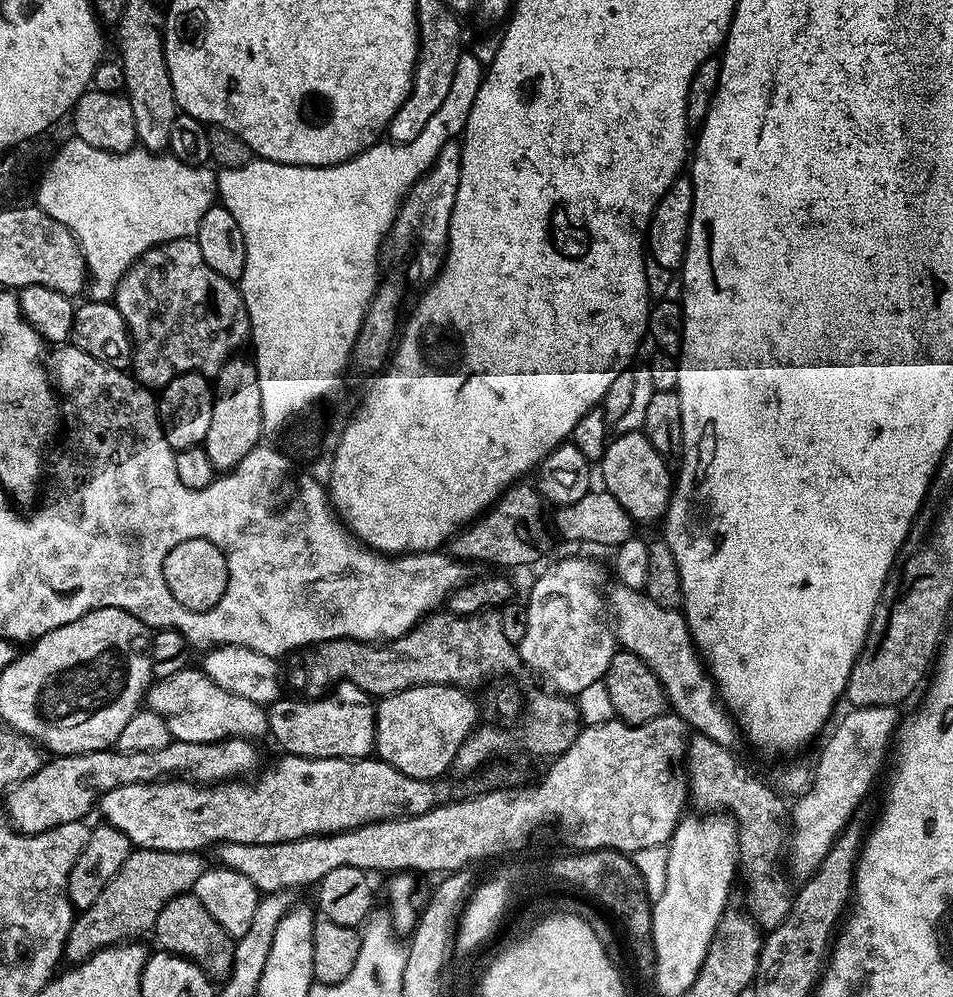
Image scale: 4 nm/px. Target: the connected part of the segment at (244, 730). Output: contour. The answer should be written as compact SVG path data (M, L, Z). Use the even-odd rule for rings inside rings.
M185 666L174 674L159 677L147 689L146 704L151 711L156 712L164 719L173 741L181 744L213 744L229 738L256 738L260 728L262 732L261 705L250 702L250 698L230 694L230 690L222 690L222 686L218 686L218 682L211 680L199 667Z

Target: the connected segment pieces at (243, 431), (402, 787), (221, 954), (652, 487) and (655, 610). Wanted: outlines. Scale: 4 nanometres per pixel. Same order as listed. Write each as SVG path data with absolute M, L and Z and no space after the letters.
M237 354L227 360L222 370L214 377L214 395L210 422L203 442L206 458L210 458L217 473L227 474L250 454L260 443L260 432L265 431L262 418L262 396L258 390L258 374L255 363L251 359L243 360Z
M281 755L281 760L273 768L261 771L253 784L248 782L221 782L215 786L201 786L195 782L189 782L183 778L161 778L151 784L123 784L104 793L98 801L98 812L105 816L107 823L117 828L136 848L153 848L154 850L166 850L167 852L194 852L203 849L203 844L215 846L221 842L246 842L247 844L281 844L307 836L329 836L332 832L345 832L358 826L373 824L379 820L399 820L405 816L417 816L423 812L435 808L438 803L436 797L436 784L431 780L419 780L413 776L402 774L393 764L387 764L379 758L345 758L331 756L330 758L314 758L313 756Z
M194 894L176 896L166 902L166 906L162 906L156 919L155 936L160 943L157 945L163 951L172 952L189 960L191 964L197 964L213 981L223 981L232 972L236 940L226 929L218 926L218 922L214 922L210 910L206 910L206 906L202 906Z
M643 431L620 432L613 435L604 446L604 456L598 461L600 476L604 479L603 491L609 492L614 499L620 503L620 509L624 511L625 517L636 520L652 520L663 517L669 496L672 495L674 483L673 473L668 473L668 464L665 457L644 436Z
M616 586L616 589L606 596L606 604L610 612L612 608L612 616L616 619L615 643L621 649L624 647L628 656L637 656L655 674L660 687L664 689L671 711L699 735L708 736L714 742L725 746L735 745L738 729L692 643L683 615L671 608L663 608L638 588Z

